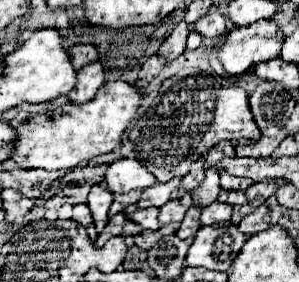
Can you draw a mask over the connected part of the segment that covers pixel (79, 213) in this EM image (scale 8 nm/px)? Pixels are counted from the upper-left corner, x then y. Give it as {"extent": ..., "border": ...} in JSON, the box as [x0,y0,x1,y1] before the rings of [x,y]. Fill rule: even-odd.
{"extent":[72,204,92,228],"border":[[[76,204],[76,206],[74,206],[74,218],[72,218],[72,220],[78,222],[78,224],[82,224],[84,228],[92,226],[92,214],[90,214],[88,206],[86,206],[86,204]]]}

